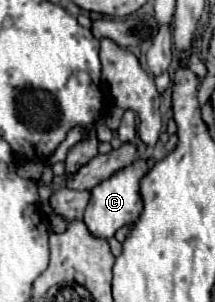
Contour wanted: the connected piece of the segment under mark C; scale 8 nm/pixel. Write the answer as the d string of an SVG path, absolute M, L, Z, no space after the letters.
M136 159L134 163L122 167L120 171L116 171L114 175L104 179L96 187L92 187L90 201L88 201L88 207L86 207L86 213L84 213L84 223L88 225L88 229L94 235L110 239L110 237L114 237L116 229L120 229L122 225L130 225L138 219L138 213L142 211L142 197L138 193L138 185L140 185L140 179L146 173L148 173L146 161Z

